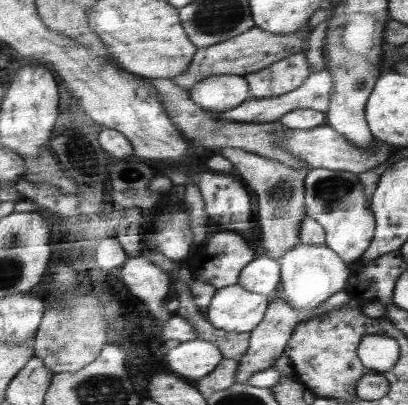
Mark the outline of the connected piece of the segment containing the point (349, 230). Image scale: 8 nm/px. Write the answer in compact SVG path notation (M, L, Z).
M326 168L312 169L307 177L307 210L308 216L316 219L327 230L328 247L338 252L350 265L360 261L374 242L379 225L359 173Z

